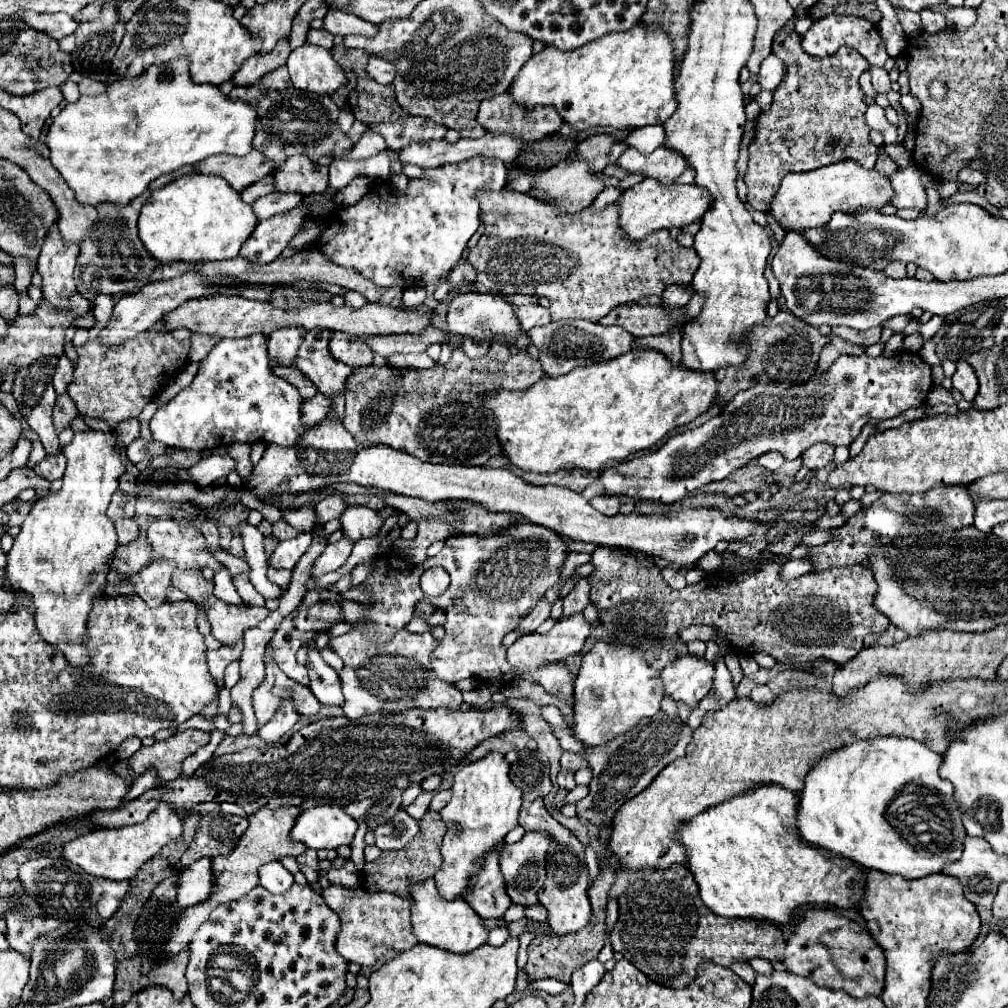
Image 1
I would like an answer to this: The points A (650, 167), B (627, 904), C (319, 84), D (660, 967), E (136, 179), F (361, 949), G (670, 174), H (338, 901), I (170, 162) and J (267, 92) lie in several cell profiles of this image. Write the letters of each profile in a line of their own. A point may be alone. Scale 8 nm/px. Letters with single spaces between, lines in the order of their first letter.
A G
B D
C
E I
F H
J

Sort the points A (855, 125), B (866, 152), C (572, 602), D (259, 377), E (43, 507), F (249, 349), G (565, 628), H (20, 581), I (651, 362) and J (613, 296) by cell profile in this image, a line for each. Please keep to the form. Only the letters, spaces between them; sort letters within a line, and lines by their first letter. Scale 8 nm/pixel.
A B
C
D F
E H
G
I
J

